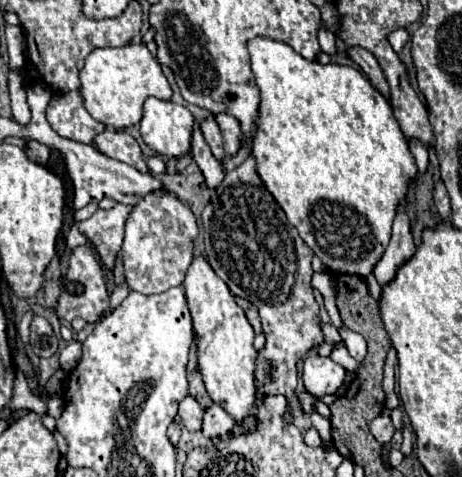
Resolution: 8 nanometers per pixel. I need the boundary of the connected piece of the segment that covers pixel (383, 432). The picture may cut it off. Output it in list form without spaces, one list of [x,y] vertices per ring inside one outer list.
[[[377,416],[377,418],[369,424],[369,430],[371,430],[371,434],[375,436],[375,440],[377,440],[379,444],[389,444],[389,440],[391,440],[391,436],[393,436],[393,432],[395,432],[389,416]]]

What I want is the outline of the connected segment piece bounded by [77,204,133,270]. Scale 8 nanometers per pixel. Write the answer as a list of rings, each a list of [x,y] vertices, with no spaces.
[[[117,204],[111,210],[97,210],[91,218],[77,222],[79,232],[83,232],[89,238],[89,242],[95,246],[103,266],[109,270],[113,270],[115,256],[121,250],[125,222],[131,212],[133,212],[131,206]]]

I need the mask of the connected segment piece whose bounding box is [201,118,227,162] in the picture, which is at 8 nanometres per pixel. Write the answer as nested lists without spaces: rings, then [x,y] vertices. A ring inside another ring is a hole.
[[[207,118],[205,122],[201,122],[201,130],[203,130],[203,136],[205,136],[205,140],[207,140],[213,156],[215,156],[219,162],[223,162],[223,160],[227,158],[227,154],[225,154],[225,150],[223,150],[223,138],[221,138],[221,132],[219,132],[219,128],[217,128],[215,118]]]

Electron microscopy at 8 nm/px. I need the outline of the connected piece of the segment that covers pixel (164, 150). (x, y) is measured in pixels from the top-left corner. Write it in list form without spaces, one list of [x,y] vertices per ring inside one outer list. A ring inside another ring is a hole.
[[[147,98],[143,106],[141,138],[145,144],[167,158],[185,156],[191,152],[193,116],[185,106],[171,100]]]

